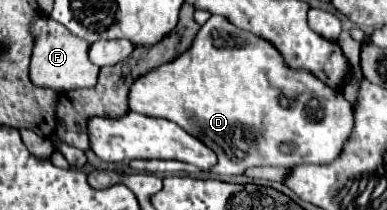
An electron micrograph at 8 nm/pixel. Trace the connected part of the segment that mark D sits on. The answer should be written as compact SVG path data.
M211 16L199 30L195 44L171 64L163 64L141 76L131 86L129 108L133 112L165 118L199 140L203 140L219 158L213 172L217 174L243 174L253 166L297 166L297 164L331 164L343 152L343 144L351 138L353 116L347 101L353 106L359 92L359 82L349 84L341 92L331 92L321 80L307 72L291 72L279 52L241 28L235 28L221 16Z

